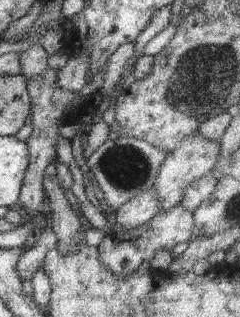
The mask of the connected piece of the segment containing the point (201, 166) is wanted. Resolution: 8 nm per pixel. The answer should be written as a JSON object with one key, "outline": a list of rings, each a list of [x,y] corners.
{"outline":[[[198,131],[184,139],[178,150],[168,154],[158,171],[157,180],[153,186],[156,196],[160,200],[162,212],[168,212],[168,210],[180,206],[186,188],[192,181],[200,180],[210,174],[217,165],[218,157],[220,157],[220,141],[203,139]]]}

